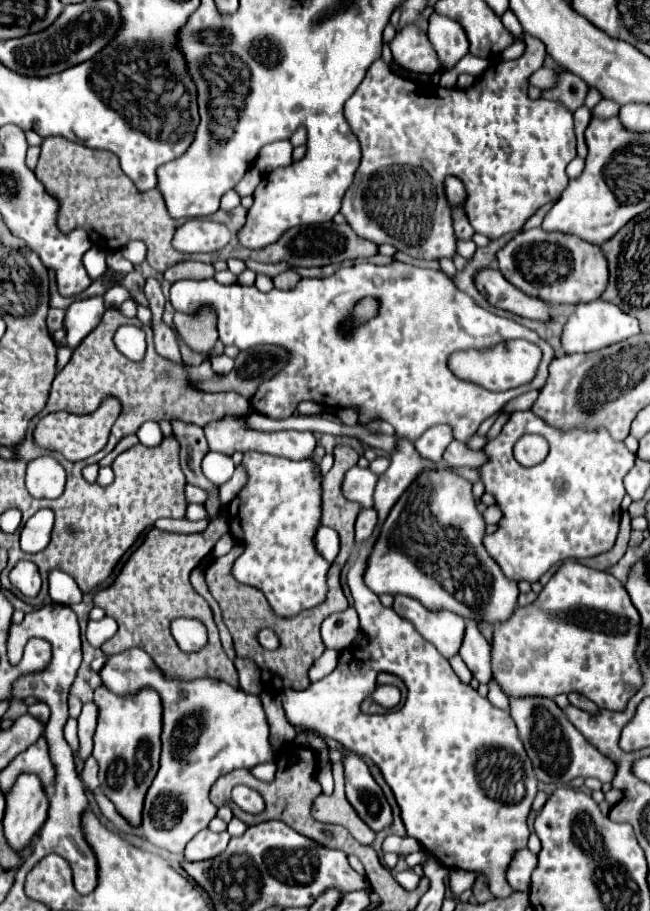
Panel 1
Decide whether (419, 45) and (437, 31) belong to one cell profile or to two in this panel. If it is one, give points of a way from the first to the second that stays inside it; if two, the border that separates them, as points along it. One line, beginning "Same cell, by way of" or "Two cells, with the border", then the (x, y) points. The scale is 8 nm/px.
Two cells, with the border (394, 63), (400, 64), (400, 66), (407, 70), (422, 72), (423, 74), (434, 74), (440, 68), (436, 51), (425, 30)

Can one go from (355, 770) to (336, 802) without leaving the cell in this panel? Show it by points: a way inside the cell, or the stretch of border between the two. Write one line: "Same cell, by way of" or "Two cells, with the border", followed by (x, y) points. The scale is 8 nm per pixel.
Two cells, with the border (343, 763), (345, 791), (349, 803), (352, 804), (361, 821), (364, 821), (365, 825), (368, 825), (377, 833)

